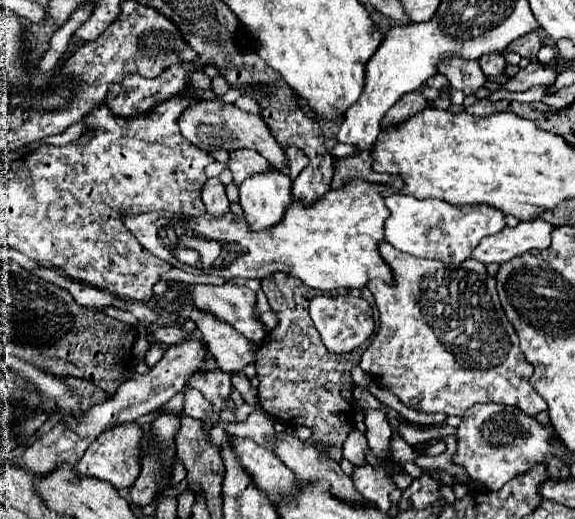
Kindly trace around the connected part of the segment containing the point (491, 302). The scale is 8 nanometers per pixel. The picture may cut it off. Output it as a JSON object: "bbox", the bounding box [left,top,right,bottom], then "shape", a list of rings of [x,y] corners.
{"bbox":[359,242,547,418],"shape":[[[381,242],[377,250],[393,272],[393,284],[385,284],[383,280],[369,280],[367,284],[379,310],[379,330],[359,362],[363,370],[371,372],[377,386],[391,390],[405,406],[427,414],[441,412],[461,418],[467,408],[485,402],[513,406],[529,416],[547,410],[545,400],[529,384],[533,366],[527,364],[519,350],[519,338],[499,304],[495,278],[487,274],[483,264],[477,260],[445,264],[413,258],[397,252],[389,242]]]}

